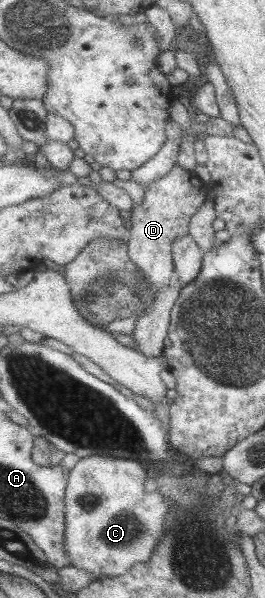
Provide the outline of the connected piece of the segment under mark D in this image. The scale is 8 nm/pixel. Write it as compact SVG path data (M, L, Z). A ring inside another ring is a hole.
M178 164L174 167L167 176L155 180L145 188L144 201L134 204L131 210L129 254L147 277L153 290L158 291L167 288L171 276L176 273L173 244L178 238L190 234L190 222L207 202L210 189L195 171L185 170Z

